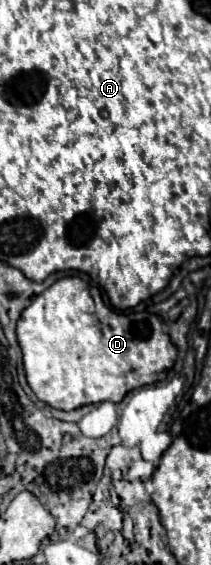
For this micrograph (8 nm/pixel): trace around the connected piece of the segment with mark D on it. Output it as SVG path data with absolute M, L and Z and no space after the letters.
M78 276L60 278L48 290L44 290L22 312L16 326L16 334L22 348L22 362L28 386L32 388L38 400L56 410L74 410L104 400L120 402L134 388L166 380L168 370L176 362L176 348L170 342L170 336L162 330L162 322L156 314L114 314L104 304L100 290Z

